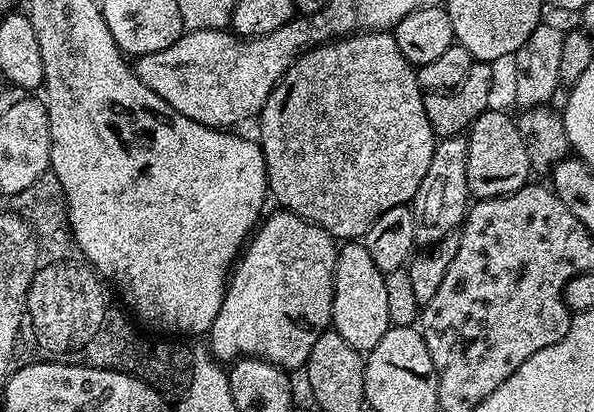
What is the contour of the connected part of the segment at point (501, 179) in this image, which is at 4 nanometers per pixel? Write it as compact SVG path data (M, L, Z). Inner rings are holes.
M487 109L483 115L476 117L476 121L470 126L467 138L467 189L475 200L499 199L505 195L511 195L527 186L531 182L532 170L530 167L524 140L520 135L515 116L505 115L502 111Z

